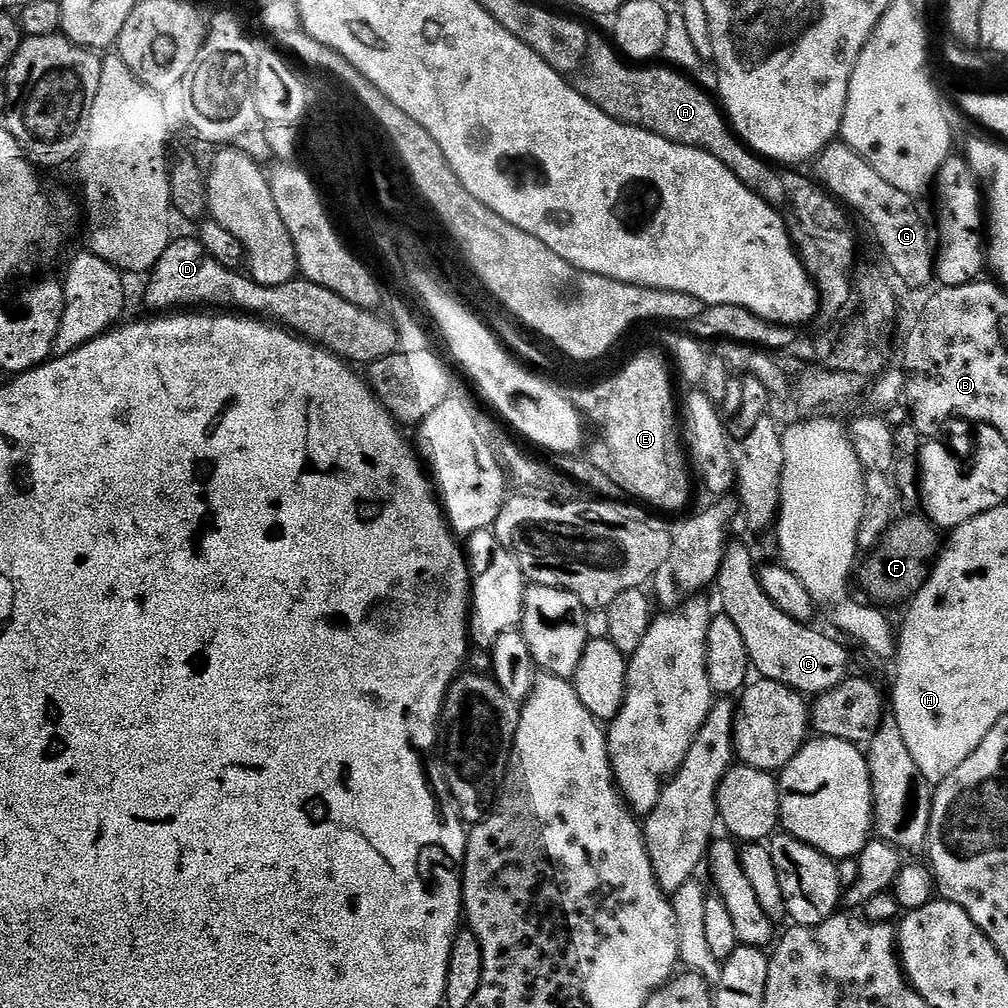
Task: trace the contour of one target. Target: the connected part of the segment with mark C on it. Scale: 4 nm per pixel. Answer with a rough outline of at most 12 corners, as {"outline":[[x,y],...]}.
{"outline":[[746,545],[714,592],[757,677],[801,694],[849,679],[834,637],[766,598]]}

